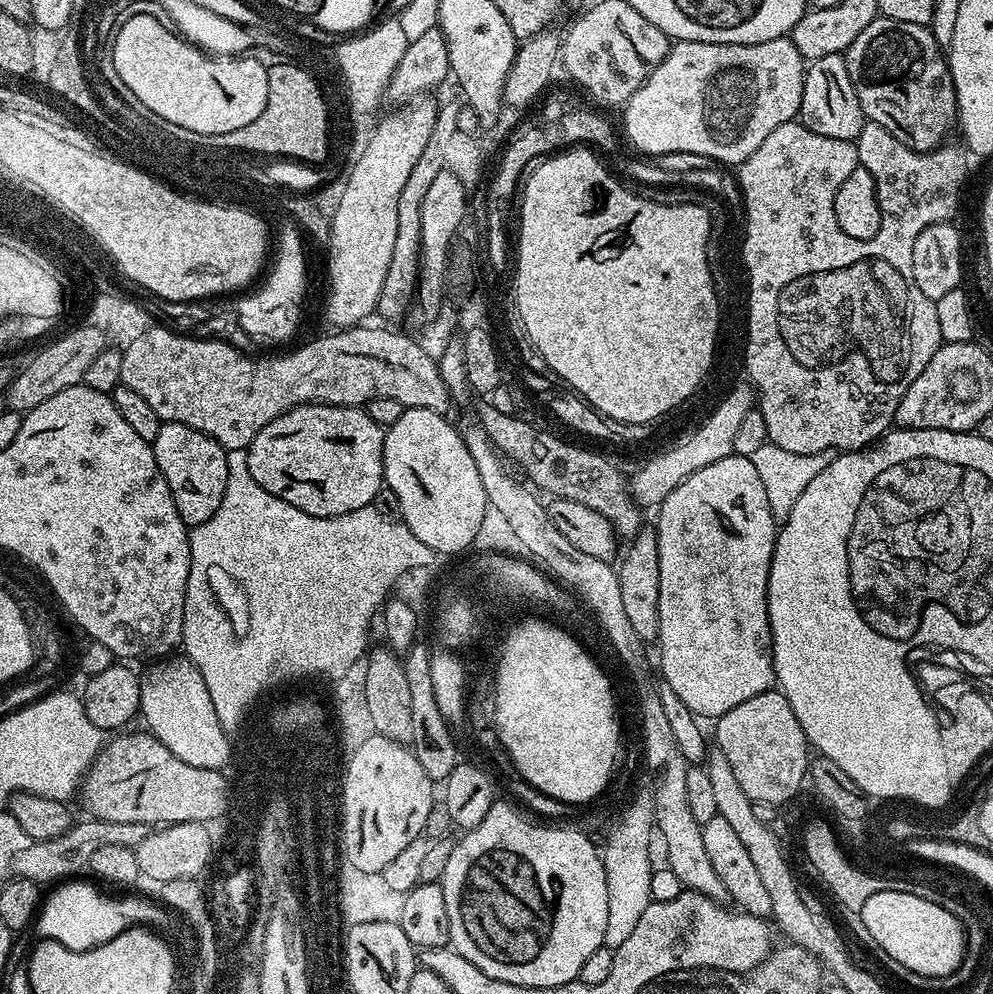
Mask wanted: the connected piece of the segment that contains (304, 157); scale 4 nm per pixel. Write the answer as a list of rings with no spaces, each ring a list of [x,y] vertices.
[[[273,63],[268,68],[268,97],[262,114],[238,130],[211,137],[216,144],[240,145],[245,148],[268,150],[273,157],[289,157],[297,162],[318,163],[326,157],[322,105],[318,101],[315,84],[296,67],[281,67]]]

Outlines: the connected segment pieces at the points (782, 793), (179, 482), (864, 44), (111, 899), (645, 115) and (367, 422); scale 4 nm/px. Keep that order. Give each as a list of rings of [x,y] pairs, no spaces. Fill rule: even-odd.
[[[769,690],[754,698],[746,698],[746,702],[734,706],[734,710],[719,716],[715,724],[715,747],[720,748],[722,754],[726,754],[726,762],[730,762],[738,778],[738,786],[746,790],[751,800],[782,806],[787,800],[794,799],[796,791],[806,784],[806,777],[810,772],[810,755],[808,756],[810,745],[798,718],[794,718],[794,710],[790,710],[790,702],[786,702],[783,692]]]
[[[167,422],[161,423],[158,430],[158,438],[151,441],[151,445],[158,470],[162,474],[162,478],[166,478],[166,482],[170,486],[172,497],[174,498],[174,506],[178,510],[184,525],[195,526],[206,522],[210,518],[210,514],[214,514],[214,510],[218,510],[218,506],[222,502],[222,494],[226,494],[228,452],[213,436],[202,434],[190,426]]]
[[[879,15],[854,38],[844,61],[850,70],[850,82],[854,82],[854,94],[858,94],[865,121],[882,126],[882,130],[894,134],[894,138],[898,138],[898,142],[907,148],[916,152],[932,152],[949,139],[948,131],[957,127],[954,82],[945,53],[934,38],[931,27],[914,22],[898,22],[889,16]]]
[[[64,882],[53,887],[52,892],[47,893],[46,899],[38,909],[38,915],[34,921],[34,928],[37,928],[43,939],[53,940],[70,950],[85,952],[91,948],[96,948],[99,944],[110,942],[118,938],[131,928],[141,926],[165,937],[173,938],[177,949],[193,947],[193,940],[189,932],[189,925],[172,908],[164,903],[157,903],[157,908],[151,911],[144,908],[138,900],[125,900],[122,896],[107,896],[104,892],[99,892],[95,888],[97,885],[76,884],[80,882]],[[180,947],[180,948],[179,948]]]
[[[788,36],[757,44],[675,41],[664,61],[648,73],[644,85],[623,105],[624,132],[638,151],[649,152],[652,158],[672,151],[689,151],[708,156],[720,166],[742,165],[773,130],[799,117],[805,71],[806,60]]]
[[[299,404],[286,414],[274,418],[248,443],[250,474],[262,490],[270,490],[274,498],[306,510],[318,518],[350,514],[350,510],[369,507],[380,488],[385,487],[383,444],[385,429],[363,407],[347,408],[341,404]]]

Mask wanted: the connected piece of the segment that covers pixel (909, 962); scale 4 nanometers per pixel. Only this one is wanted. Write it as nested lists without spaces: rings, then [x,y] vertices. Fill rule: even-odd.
[[[882,890],[867,899],[858,914],[874,942],[902,966],[927,976],[950,974],[964,961],[966,933],[960,920],[940,905],[912,893]]]

